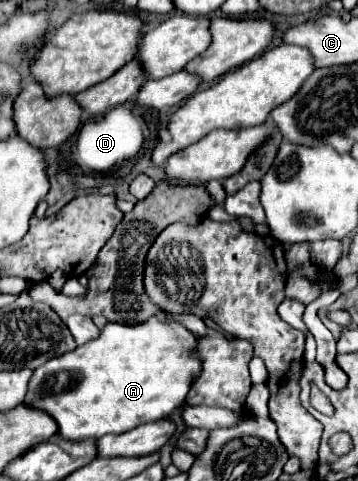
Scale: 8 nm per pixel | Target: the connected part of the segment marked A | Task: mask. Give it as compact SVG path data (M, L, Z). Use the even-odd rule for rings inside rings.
M154 317L150 319L150 323L142 323L142 327L122 327L118 323L108 323L98 339L76 347L74 351L52 357L50 361L34 369L22 405L46 411L58 423L58 435L66 441L86 441L98 439L106 433L126 433L138 425L164 419L168 413L184 405L192 379L200 371L200 361L192 357L192 349L194 335L184 325L174 321ZM60 371L70 373L70 385L60 393L42 391L46 379L58 375Z

